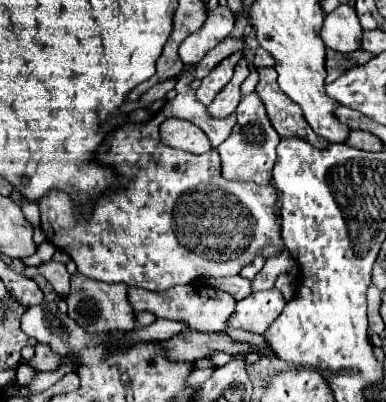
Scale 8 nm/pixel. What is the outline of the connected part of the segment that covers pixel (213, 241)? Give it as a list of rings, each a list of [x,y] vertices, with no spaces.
[[[182,71],[176,83],[178,95],[166,101],[156,117],[146,123],[124,125],[106,139],[98,159],[106,165],[112,165],[120,181],[126,181],[126,187],[98,199],[90,221],[76,221],[72,213],[72,199],[58,191],[52,191],[38,201],[40,227],[46,239],[56,249],[68,253],[82,275],[104,283],[126,283],[146,291],[166,291],[174,285],[192,283],[194,279],[232,277],[238,275],[244,265],[250,265],[258,255],[270,259],[286,251],[286,245],[280,237],[280,227],[276,223],[278,191],[274,185],[228,181],[220,173],[220,157],[216,155],[216,149],[210,149],[204,155],[194,155],[172,149],[160,141],[160,125],[170,117],[186,119],[198,125],[210,139],[212,147],[218,147],[232,133],[236,125],[236,113],[224,119],[212,117],[210,111],[196,99],[196,91],[190,87],[194,79],[196,75],[192,71]]]

